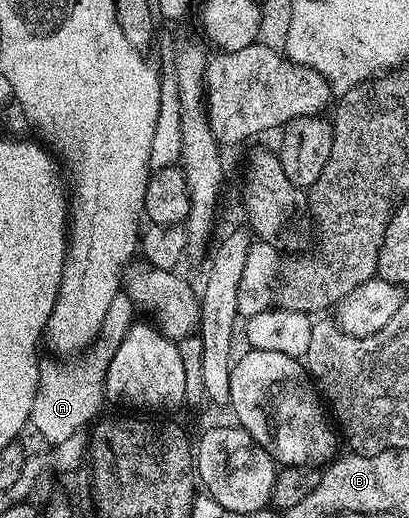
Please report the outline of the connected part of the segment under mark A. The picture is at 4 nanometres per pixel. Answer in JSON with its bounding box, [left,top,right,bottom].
[29,291,136,447]

